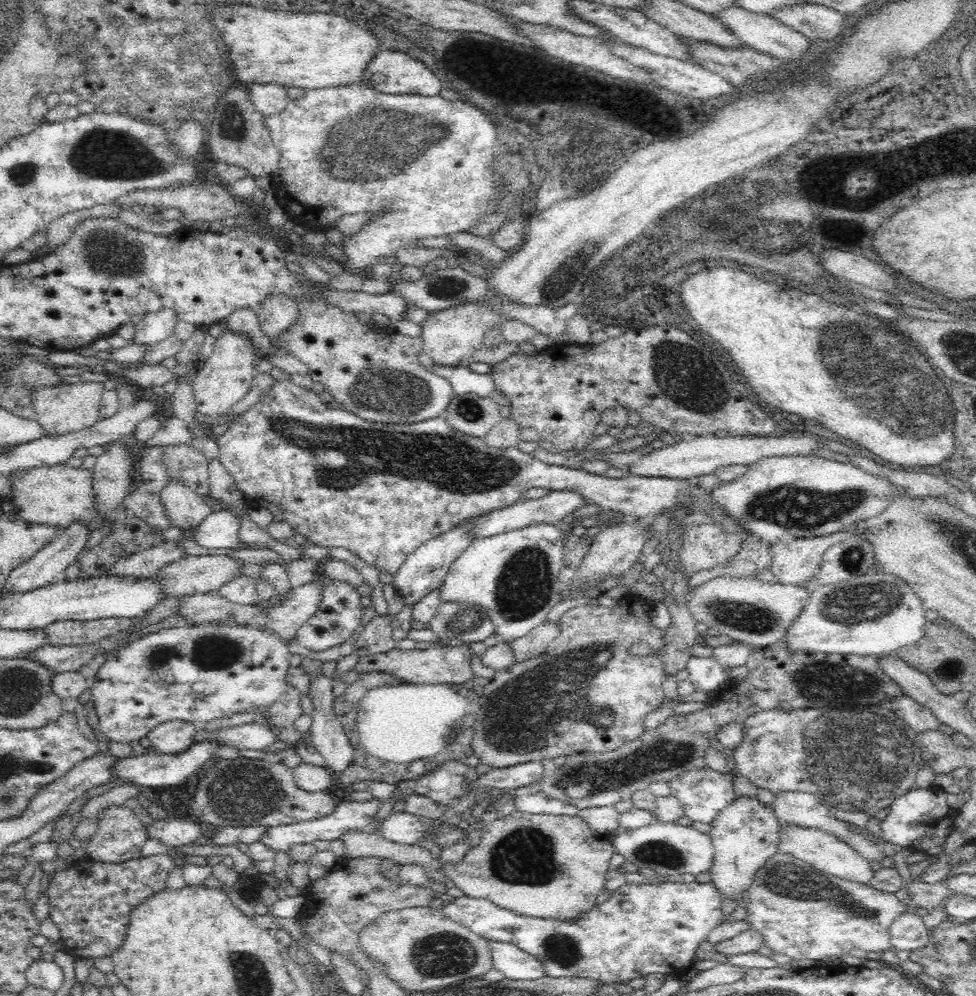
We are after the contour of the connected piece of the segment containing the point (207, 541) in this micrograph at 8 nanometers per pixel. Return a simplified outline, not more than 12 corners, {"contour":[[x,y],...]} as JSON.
{"contour":[[212,511],[191,529],[162,530],[164,541],[194,540],[208,549],[237,548],[242,521]]}

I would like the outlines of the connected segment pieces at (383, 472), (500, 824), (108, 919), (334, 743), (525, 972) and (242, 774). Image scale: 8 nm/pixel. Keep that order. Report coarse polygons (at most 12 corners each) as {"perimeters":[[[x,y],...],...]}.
{"perimeters":[[[279,378],[226,424],[246,507],[394,575],[427,540],[576,490],[752,539],[688,479],[607,477]],[[514,809],[460,864],[381,834],[344,858],[419,864],[465,896],[580,920],[615,851],[578,816]],[[167,852],[82,858],[49,884],[71,958],[111,955],[166,888]],[[311,676],[313,745],[332,776],[354,761],[335,717],[332,681]],[[488,941],[493,968],[514,980],[546,976],[544,965],[508,942]],[[213,759],[192,813],[207,828],[333,814],[280,760]]]}

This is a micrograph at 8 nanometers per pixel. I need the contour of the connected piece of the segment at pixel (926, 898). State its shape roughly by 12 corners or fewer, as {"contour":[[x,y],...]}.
{"contour":[[896,853],[896,869],[910,889],[911,905],[932,910],[950,894],[945,877],[922,884],[910,877],[905,853]]}

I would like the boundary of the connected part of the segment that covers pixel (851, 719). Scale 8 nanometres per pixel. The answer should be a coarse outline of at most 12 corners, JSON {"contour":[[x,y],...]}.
{"contour":[[891,707],[763,710],[732,752],[860,829],[915,786]]}

